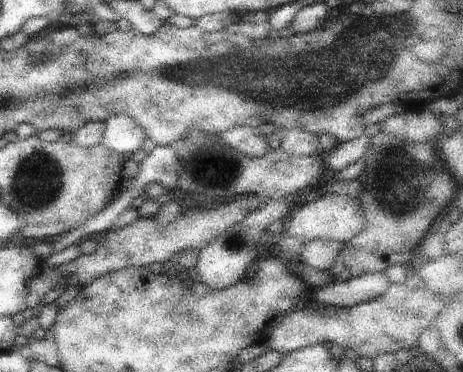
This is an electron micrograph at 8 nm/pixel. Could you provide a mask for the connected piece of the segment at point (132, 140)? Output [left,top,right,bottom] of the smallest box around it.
[101,115,148,154]

